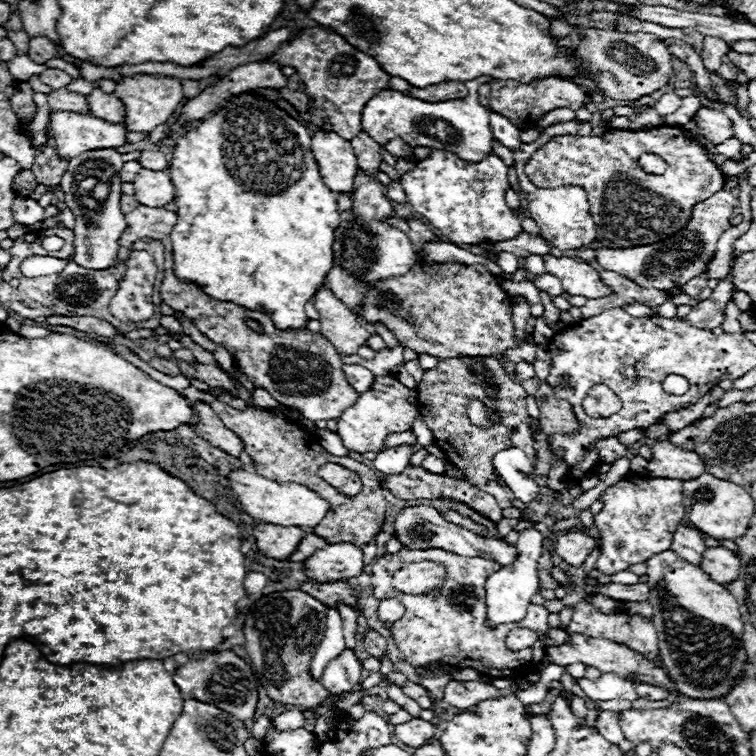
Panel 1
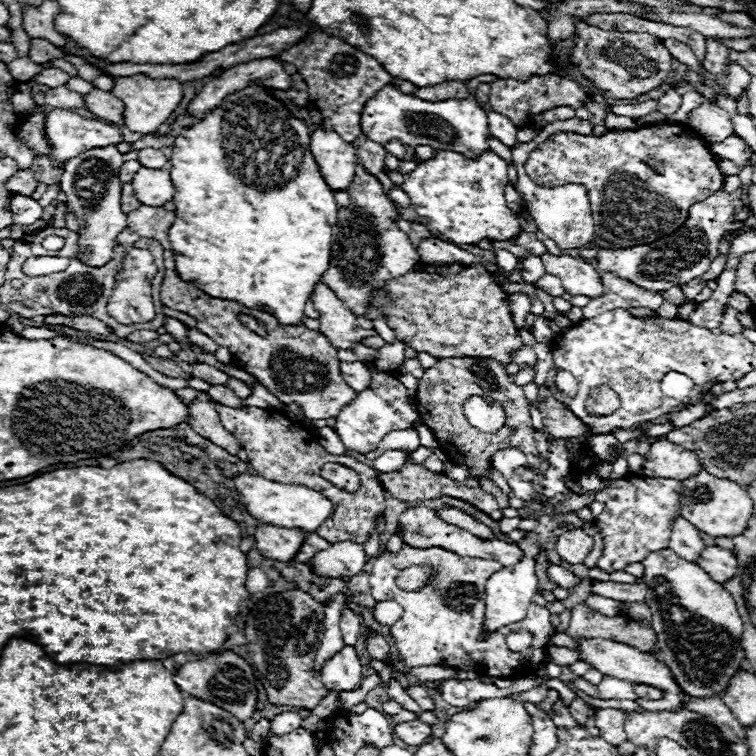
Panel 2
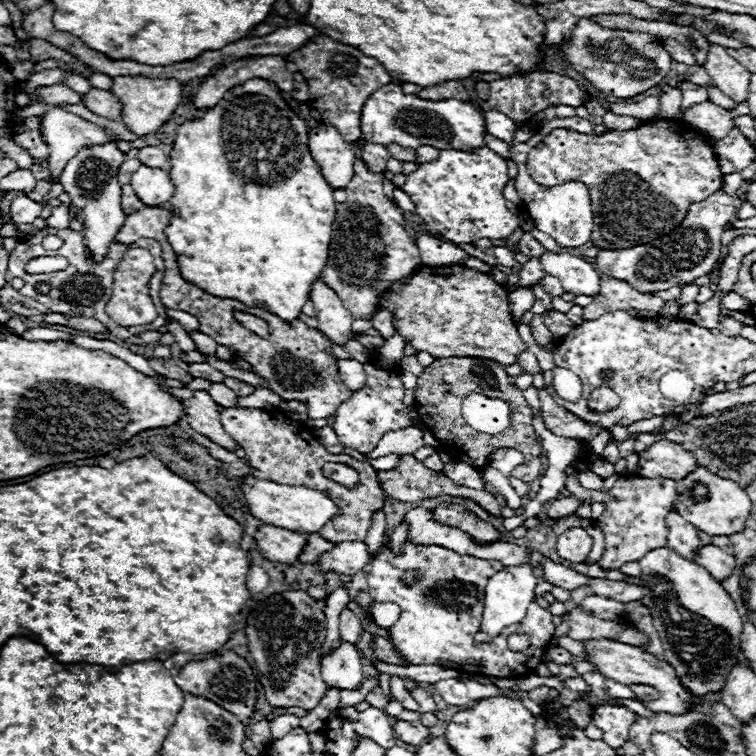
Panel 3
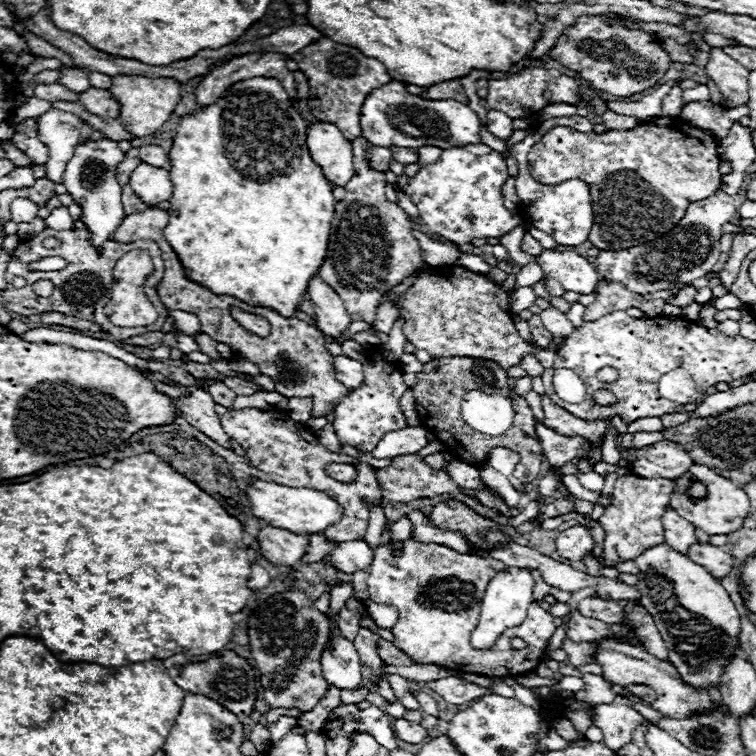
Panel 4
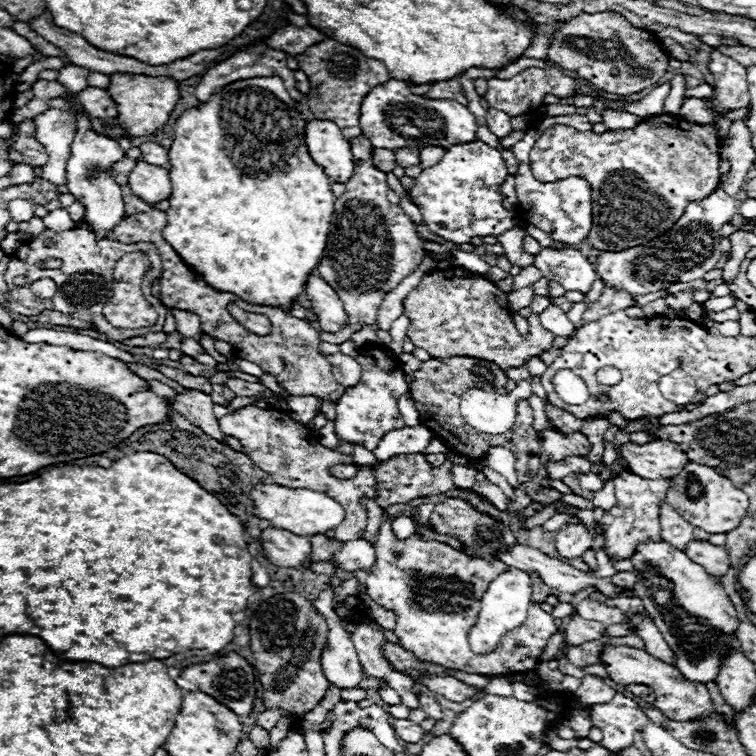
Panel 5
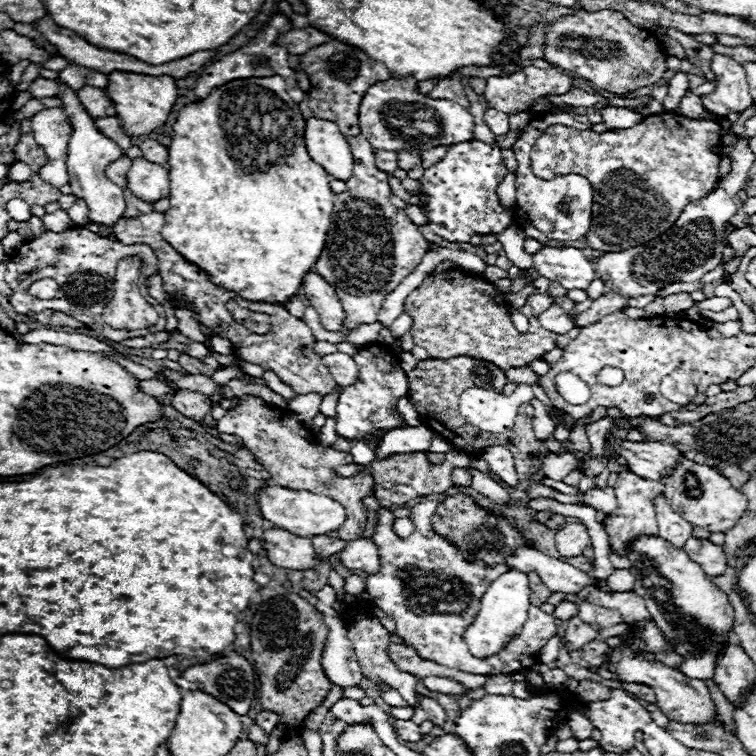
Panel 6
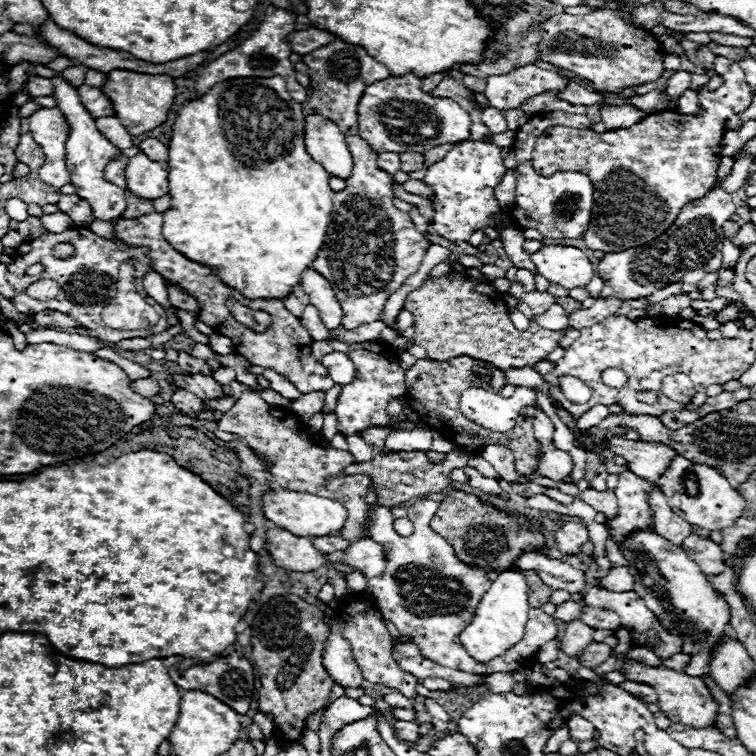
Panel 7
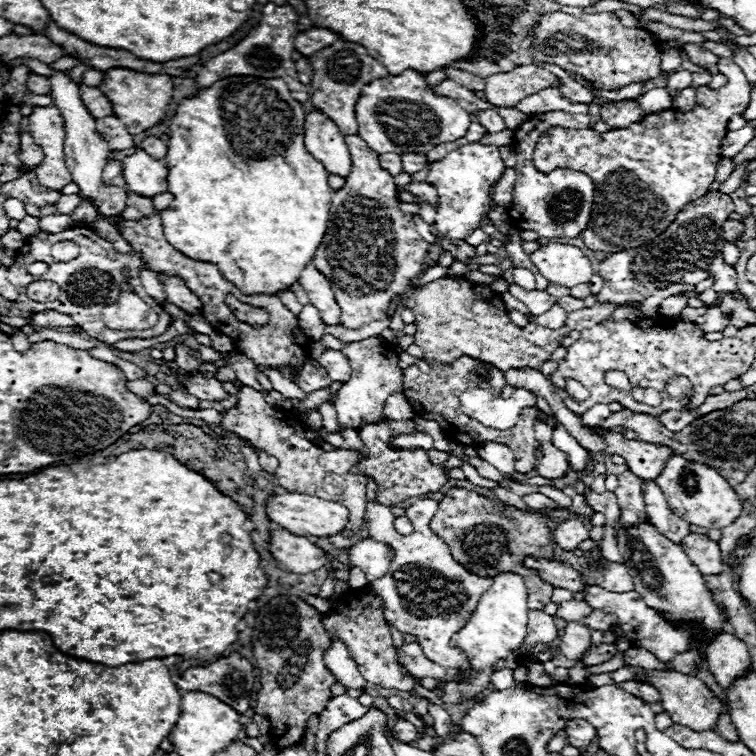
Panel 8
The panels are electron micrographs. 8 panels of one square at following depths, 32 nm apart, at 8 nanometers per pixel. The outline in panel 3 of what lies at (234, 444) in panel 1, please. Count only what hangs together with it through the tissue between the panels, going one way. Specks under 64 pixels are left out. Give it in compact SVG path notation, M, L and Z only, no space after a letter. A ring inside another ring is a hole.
M206 390L194 392L192 400L184 400L184 412L186 412L186 422L200 432L202 436L210 438L214 444L226 448L228 452L236 452L238 444L236 440L222 428L220 416L216 410L216 402L210 398Z

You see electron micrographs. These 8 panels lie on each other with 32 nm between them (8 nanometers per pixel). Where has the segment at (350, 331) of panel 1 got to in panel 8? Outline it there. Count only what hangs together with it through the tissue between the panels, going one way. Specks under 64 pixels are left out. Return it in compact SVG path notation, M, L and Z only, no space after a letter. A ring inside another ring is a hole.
M308 264L302 270L298 282L304 288L304 292L308 294L310 304L320 310L322 322L330 324L330 326L340 324L340 306L338 306L338 302L334 298L332 286L326 280L326 276L320 274L320 272L316 272L316 268L312 264Z

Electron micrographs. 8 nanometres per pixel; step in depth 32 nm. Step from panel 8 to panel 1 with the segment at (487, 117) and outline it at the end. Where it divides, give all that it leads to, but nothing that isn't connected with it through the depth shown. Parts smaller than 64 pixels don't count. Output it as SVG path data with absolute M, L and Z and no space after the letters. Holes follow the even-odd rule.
M490 112L490 126L492 126L492 132L494 132L494 138L504 144L506 148L510 148L512 152L520 150L520 130L504 116L496 114L496 112Z

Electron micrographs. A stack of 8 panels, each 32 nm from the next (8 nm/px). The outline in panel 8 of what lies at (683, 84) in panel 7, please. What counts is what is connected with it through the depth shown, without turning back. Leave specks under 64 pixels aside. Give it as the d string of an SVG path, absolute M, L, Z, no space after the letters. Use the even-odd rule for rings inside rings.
M680 70L680 72L672 74L672 78L668 78L668 86L666 86L666 90L668 90L670 94L672 94L672 92L680 92L682 88L690 86L690 82L692 82L692 72L688 72L688 70Z

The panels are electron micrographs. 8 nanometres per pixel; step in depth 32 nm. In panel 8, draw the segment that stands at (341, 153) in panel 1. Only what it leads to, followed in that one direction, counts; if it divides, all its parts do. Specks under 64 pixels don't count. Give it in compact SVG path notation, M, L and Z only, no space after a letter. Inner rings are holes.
M316 110L306 114L306 148L330 174L338 174L342 178L348 176L352 156L344 142L344 134L330 118Z

